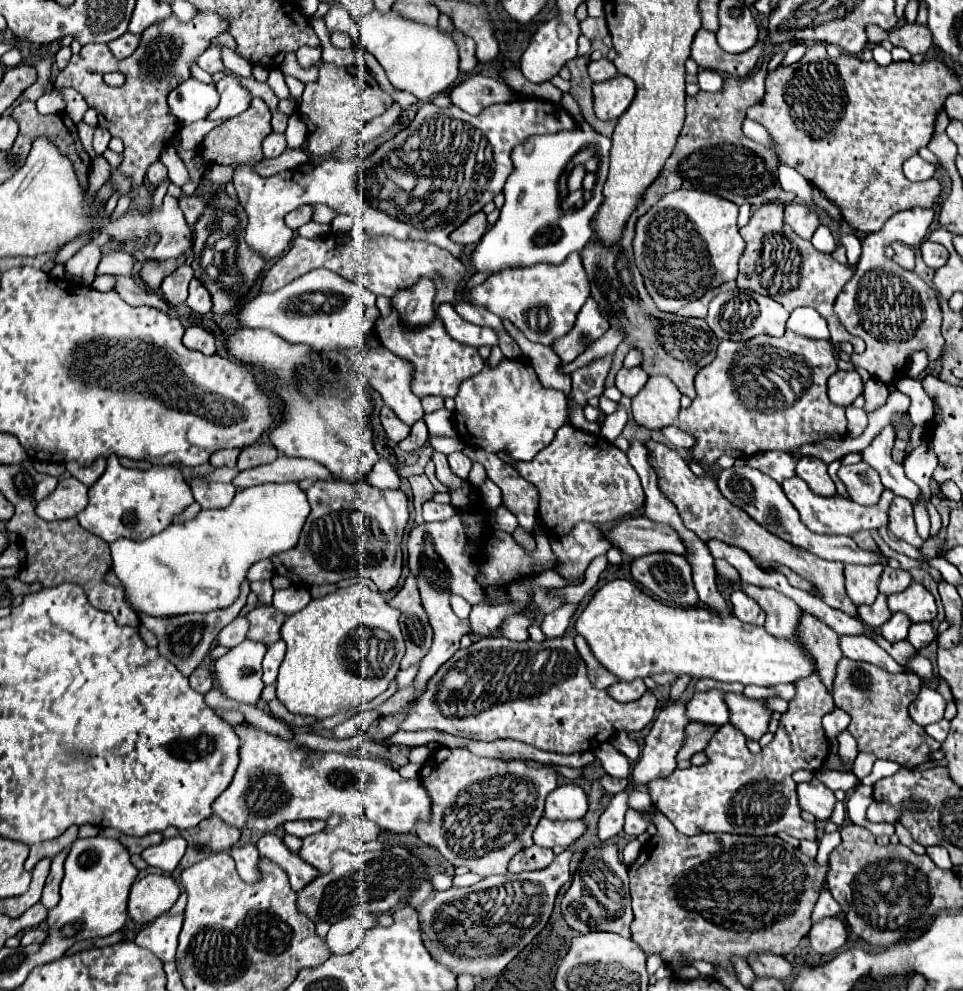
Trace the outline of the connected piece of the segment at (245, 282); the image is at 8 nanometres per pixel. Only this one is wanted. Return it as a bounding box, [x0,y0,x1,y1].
[192,191,266,315]

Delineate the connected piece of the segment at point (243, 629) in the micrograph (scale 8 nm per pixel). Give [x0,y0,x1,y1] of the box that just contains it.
[218,615,248,647]

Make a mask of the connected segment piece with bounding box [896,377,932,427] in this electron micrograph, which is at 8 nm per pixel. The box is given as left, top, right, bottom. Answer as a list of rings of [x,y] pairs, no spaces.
[[[904,377],[896,385],[898,385],[900,391],[904,391],[912,399],[910,409],[908,409],[908,415],[910,415],[912,423],[920,425],[920,427],[928,427],[930,421],[932,421],[932,401],[926,395],[926,391],[922,389],[922,383],[912,381],[910,377]]]

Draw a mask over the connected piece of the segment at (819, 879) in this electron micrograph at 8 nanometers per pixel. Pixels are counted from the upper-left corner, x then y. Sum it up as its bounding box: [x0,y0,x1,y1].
[628,805,828,973]

